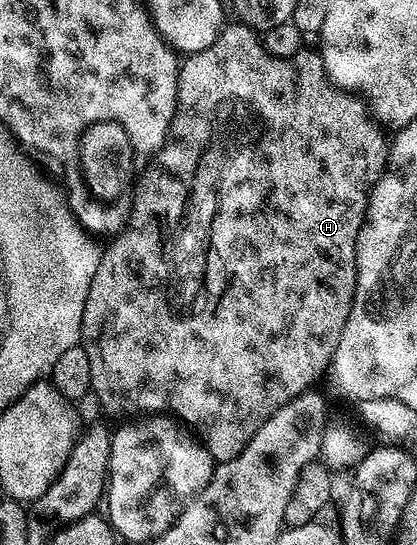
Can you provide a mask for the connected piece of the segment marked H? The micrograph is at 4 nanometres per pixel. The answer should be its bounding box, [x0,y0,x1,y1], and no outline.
[80,22,388,462]

